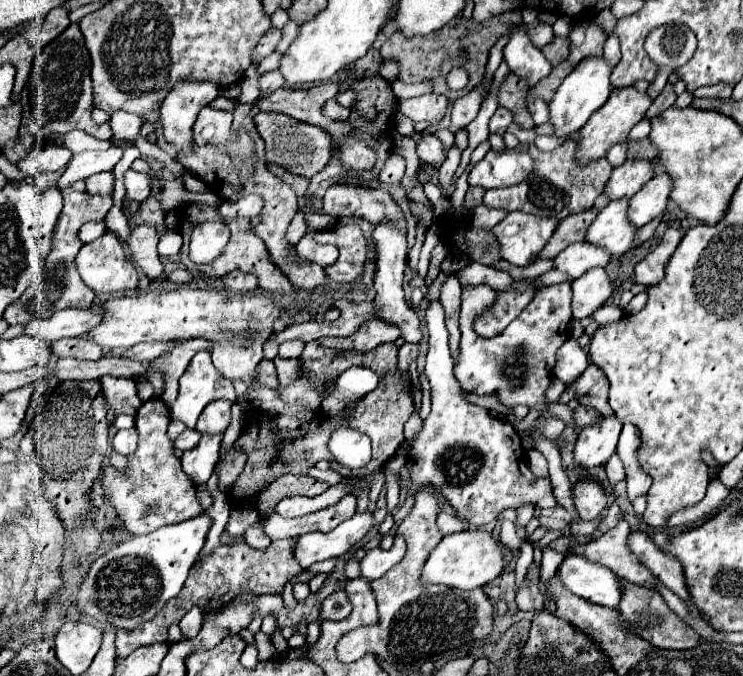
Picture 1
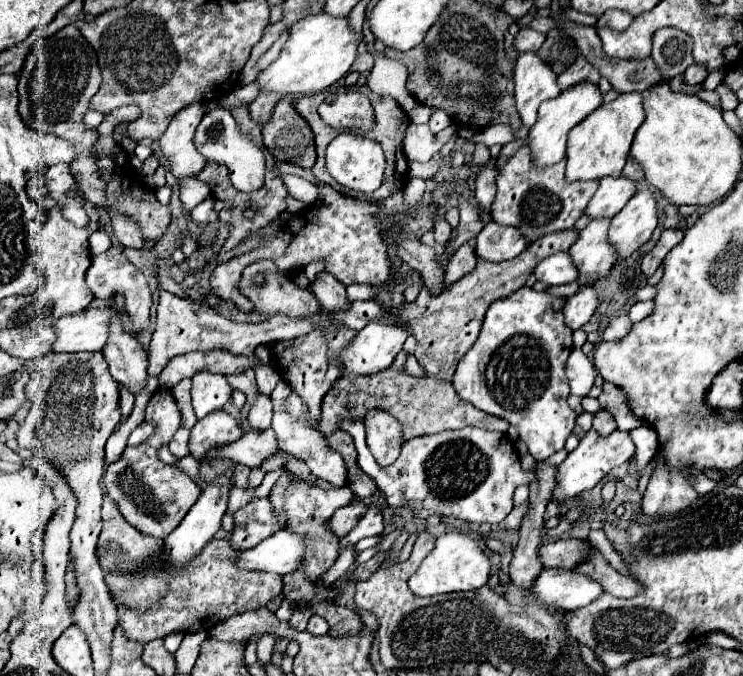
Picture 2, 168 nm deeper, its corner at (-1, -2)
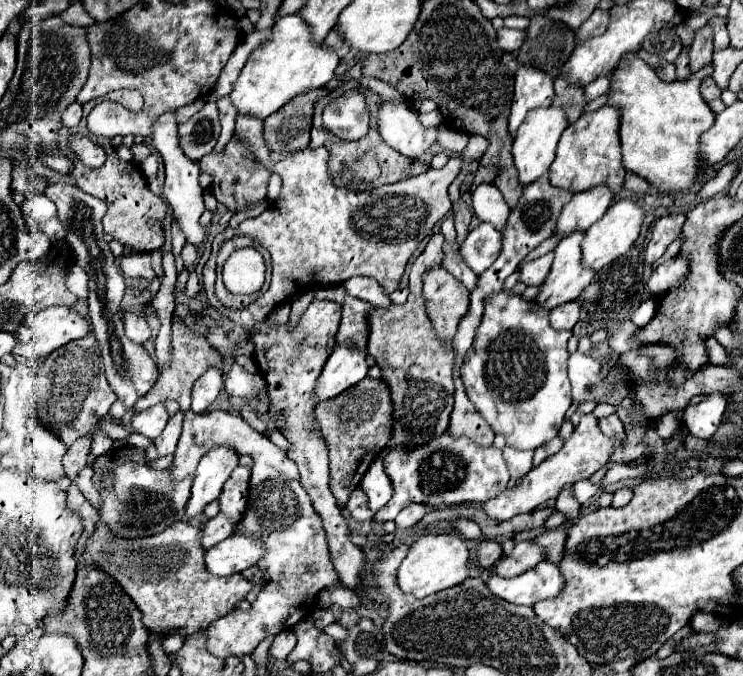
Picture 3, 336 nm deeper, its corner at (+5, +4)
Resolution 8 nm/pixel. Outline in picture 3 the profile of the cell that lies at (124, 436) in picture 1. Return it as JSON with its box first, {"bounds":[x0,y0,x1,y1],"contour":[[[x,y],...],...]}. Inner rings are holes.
{"bounds":[131,404,169,440],"contour":[[[157,404],[157,406],[141,412],[141,414],[133,414],[133,418],[131,418],[131,430],[137,432],[137,434],[147,436],[151,440],[155,440],[163,432],[167,420],[169,420],[169,416],[163,410],[163,404]]]}

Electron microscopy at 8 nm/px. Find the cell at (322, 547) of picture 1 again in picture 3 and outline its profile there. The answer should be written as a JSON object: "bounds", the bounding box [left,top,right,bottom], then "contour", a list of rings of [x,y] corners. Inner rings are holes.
{"bounds":[205,534,265,576],"contour":[[[233,534],[205,552],[205,564],[215,576],[229,576],[255,566],[263,558],[263,550],[265,546],[257,536]]]}

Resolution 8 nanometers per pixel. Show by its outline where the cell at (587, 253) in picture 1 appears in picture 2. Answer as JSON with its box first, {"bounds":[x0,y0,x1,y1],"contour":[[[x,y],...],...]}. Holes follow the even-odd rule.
{"bounds":[535,252,579,286],"contour":[[[557,252],[557,254],[541,260],[541,264],[537,264],[537,268],[535,268],[535,278],[539,282],[545,282],[547,286],[559,286],[559,284],[573,282],[577,278],[577,274],[579,274],[579,270],[575,268],[575,264],[567,252]]]}

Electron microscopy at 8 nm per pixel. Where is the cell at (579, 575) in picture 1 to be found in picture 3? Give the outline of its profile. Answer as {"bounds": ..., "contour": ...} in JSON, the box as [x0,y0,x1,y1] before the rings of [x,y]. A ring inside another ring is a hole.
{"bounds":[487,560,565,606],"contour":[[[545,560],[539,562],[539,566],[513,578],[491,576],[487,586],[495,596],[507,602],[521,606],[535,606],[539,600],[559,596],[565,588],[565,578],[557,564]]]}

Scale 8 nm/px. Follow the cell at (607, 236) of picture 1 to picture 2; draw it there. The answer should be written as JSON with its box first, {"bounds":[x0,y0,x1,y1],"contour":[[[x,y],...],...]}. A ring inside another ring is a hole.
{"bounds":[569,220,617,288],"contour":[[[591,220],[581,232],[579,238],[569,248],[569,256],[575,262],[579,276],[579,288],[593,284],[609,274],[613,264],[617,262],[617,254],[607,242],[607,230],[611,220]]]}

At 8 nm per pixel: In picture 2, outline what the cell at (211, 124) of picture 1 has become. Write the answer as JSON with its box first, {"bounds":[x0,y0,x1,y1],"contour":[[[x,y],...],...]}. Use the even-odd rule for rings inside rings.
{"bounds":[193,108,265,192],"contour":[[[215,108],[209,114],[205,114],[195,130],[193,142],[195,142],[197,152],[201,152],[201,156],[205,160],[213,160],[213,162],[225,164],[229,168],[229,178],[237,190],[253,192],[253,190],[261,188],[263,176],[265,176],[265,156],[247,136],[243,136],[239,132],[239,126],[233,120],[229,110]]]}

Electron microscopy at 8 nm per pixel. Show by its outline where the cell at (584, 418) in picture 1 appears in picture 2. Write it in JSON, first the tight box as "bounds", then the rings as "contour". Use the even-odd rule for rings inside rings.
{"bounds":[593,410,617,436],"contour":[[[601,410],[595,414],[593,418],[593,428],[601,434],[601,436],[609,436],[613,430],[617,430],[617,424],[613,420],[613,416],[607,410]]]}

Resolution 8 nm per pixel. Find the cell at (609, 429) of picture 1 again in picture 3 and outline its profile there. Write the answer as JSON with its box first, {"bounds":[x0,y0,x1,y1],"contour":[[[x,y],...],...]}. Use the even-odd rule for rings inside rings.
{"bounds":[483,414,621,520],"contour":[[[585,414],[579,422],[579,426],[575,428],[573,436],[563,444],[563,448],[547,458],[545,462],[541,462],[537,468],[533,468],[529,474],[523,476],[521,484],[517,484],[513,490],[503,490],[503,494],[499,494],[499,498],[491,498],[491,502],[483,504],[483,510],[487,516],[491,516],[493,520],[509,520],[517,514],[523,512],[533,512],[537,506],[545,504],[551,498],[557,498],[559,492],[563,490],[563,486],[579,482],[579,480],[587,480],[591,474],[595,474],[599,468],[603,468],[613,450],[615,444],[621,442],[621,438],[609,438],[605,434],[601,434],[599,426],[597,426],[597,418],[593,414]]]}

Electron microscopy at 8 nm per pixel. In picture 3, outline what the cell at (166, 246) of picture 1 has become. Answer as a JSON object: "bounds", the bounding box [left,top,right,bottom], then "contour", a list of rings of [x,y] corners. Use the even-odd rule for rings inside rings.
{"bounds":[171,222,185,254],"contour":[[[173,222],[171,224],[171,240],[172,240],[172,245],[173,245],[173,254],[180,254],[182,251],[182,248],[185,244],[185,235],[179,228],[177,228],[179,224],[177,222]]]}

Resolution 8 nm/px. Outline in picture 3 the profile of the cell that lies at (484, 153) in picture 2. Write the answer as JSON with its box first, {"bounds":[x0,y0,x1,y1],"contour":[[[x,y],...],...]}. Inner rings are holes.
{"bounds":[203,148,463,334],"contour":[[[325,148],[301,150],[275,164],[275,172],[283,178],[283,190],[277,202],[261,216],[243,220],[235,230],[227,228],[213,240],[213,252],[203,268],[203,286],[209,304],[223,316],[243,326],[247,334],[269,314],[273,306],[291,302],[299,288],[315,284],[343,284],[351,276],[375,278],[387,294],[399,288],[405,264],[415,252],[417,244],[431,234],[431,228],[451,210],[447,196],[449,184],[461,170],[463,160],[451,156],[449,162],[435,170],[427,170],[415,178],[387,184],[373,190],[359,190],[357,186],[333,186],[327,174],[329,152]],[[249,236],[269,250],[272,278],[269,290],[245,308],[227,308],[215,296],[215,260],[219,248],[227,238]]]}

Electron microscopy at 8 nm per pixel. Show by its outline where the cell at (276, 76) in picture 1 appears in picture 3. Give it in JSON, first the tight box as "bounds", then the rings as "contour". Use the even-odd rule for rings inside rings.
{"bounds":[235,114,275,170],"contour":[[[239,114],[237,116],[237,126],[235,126],[235,134],[239,134],[239,138],[243,136],[243,142],[247,142],[249,150],[255,154],[255,158],[259,158],[259,162],[273,170],[275,162],[269,158],[269,150],[263,142],[263,120],[251,114]]]}

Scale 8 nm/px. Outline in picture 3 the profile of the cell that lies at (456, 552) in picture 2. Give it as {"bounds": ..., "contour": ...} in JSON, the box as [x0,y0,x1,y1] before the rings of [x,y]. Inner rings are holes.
{"bounds":[397,534,469,598],"contour":[[[427,534],[411,544],[407,558],[401,562],[397,580],[403,592],[425,598],[449,586],[457,586],[469,578],[469,550],[457,534]]]}

